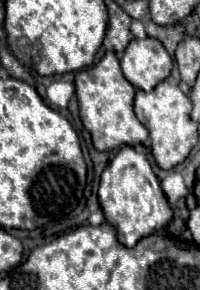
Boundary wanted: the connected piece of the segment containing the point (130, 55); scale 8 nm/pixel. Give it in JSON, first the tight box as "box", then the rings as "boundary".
{"box":[120,39,172,91],"boundary":[[[132,39],[120,59],[124,77],[142,91],[152,91],[172,71],[172,57],[158,39]]]}

